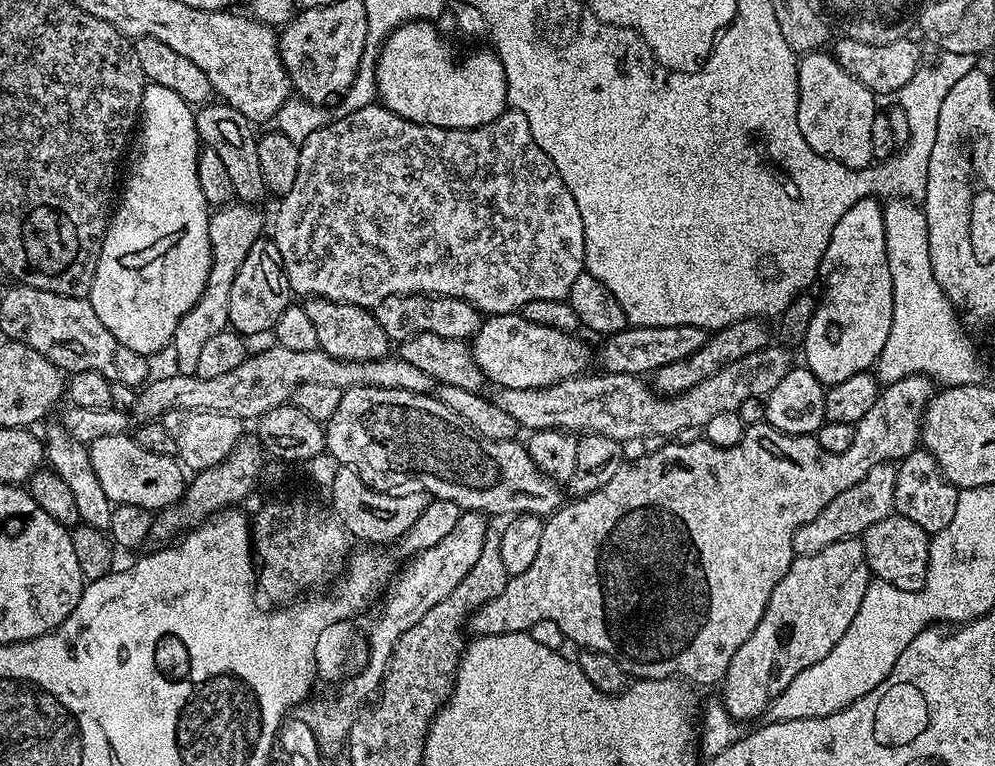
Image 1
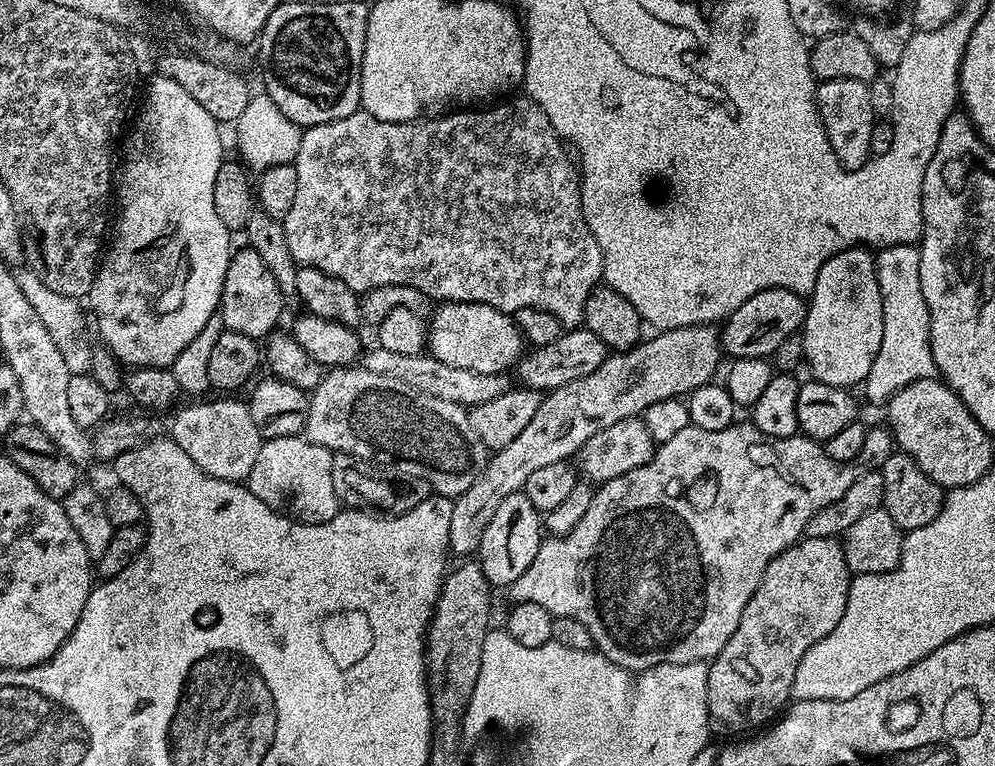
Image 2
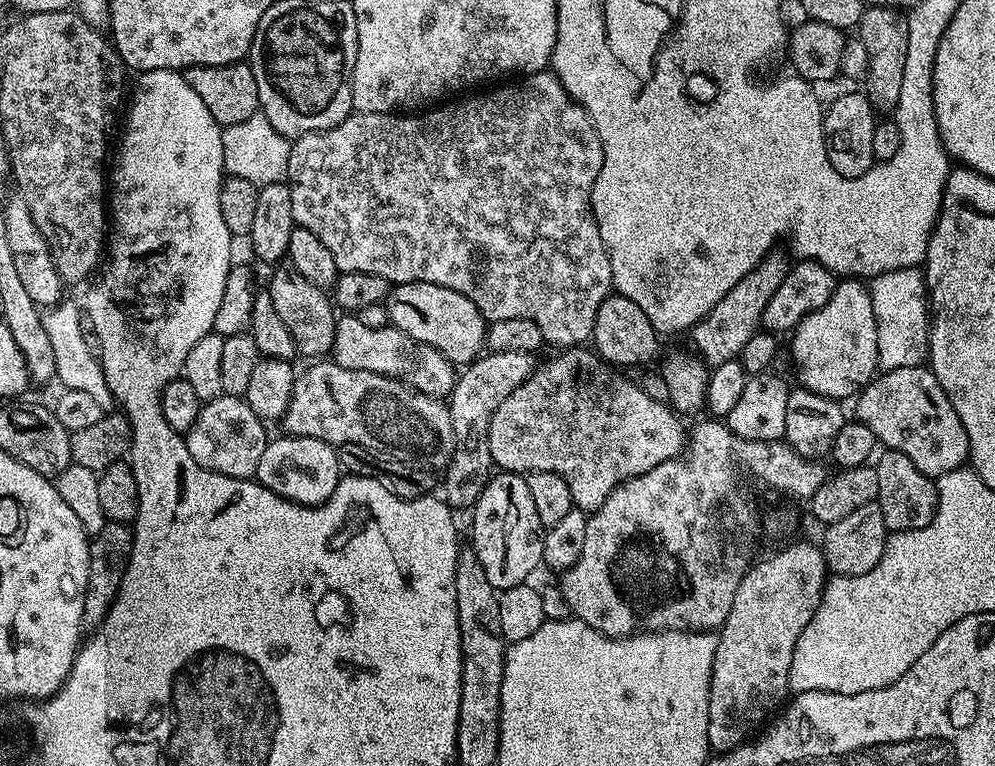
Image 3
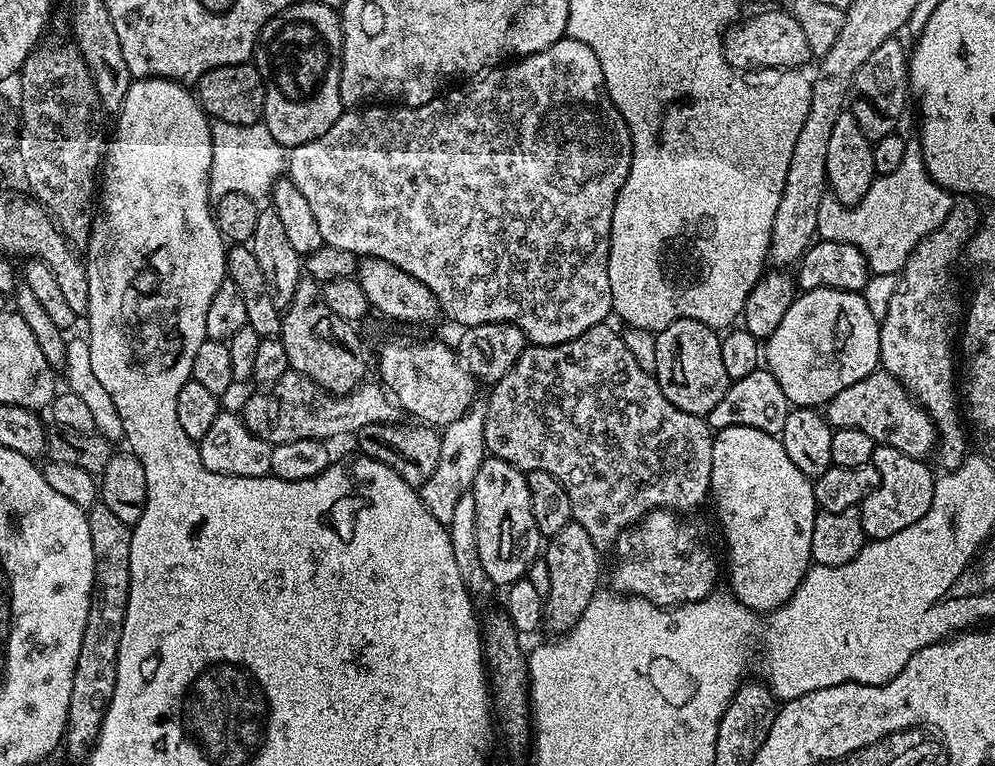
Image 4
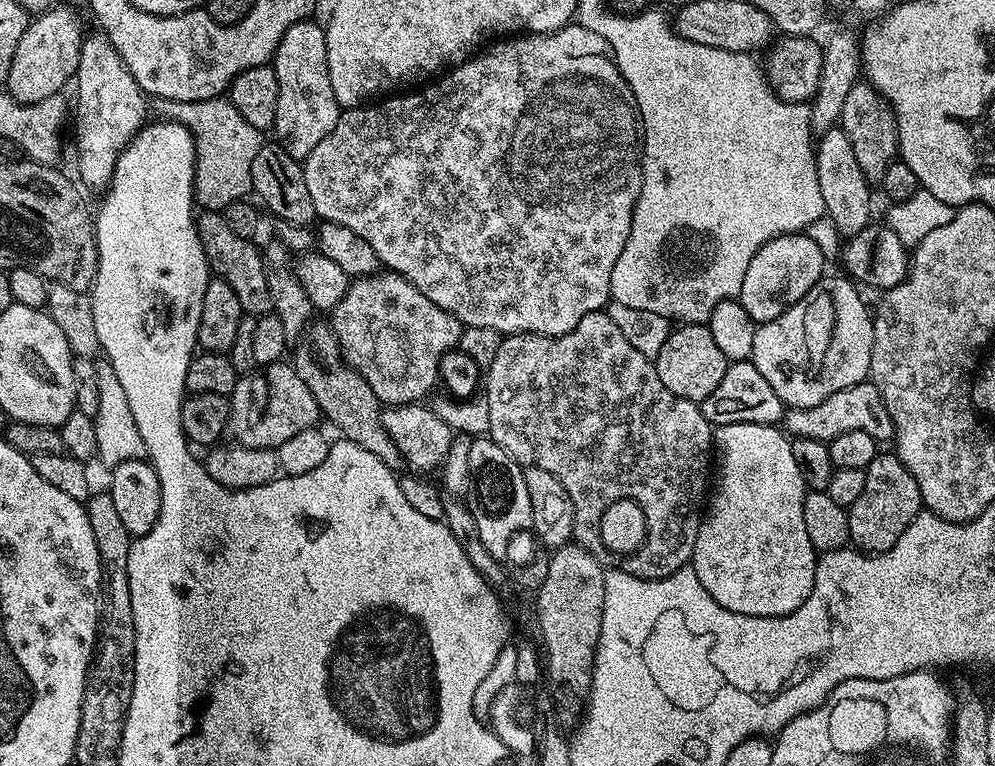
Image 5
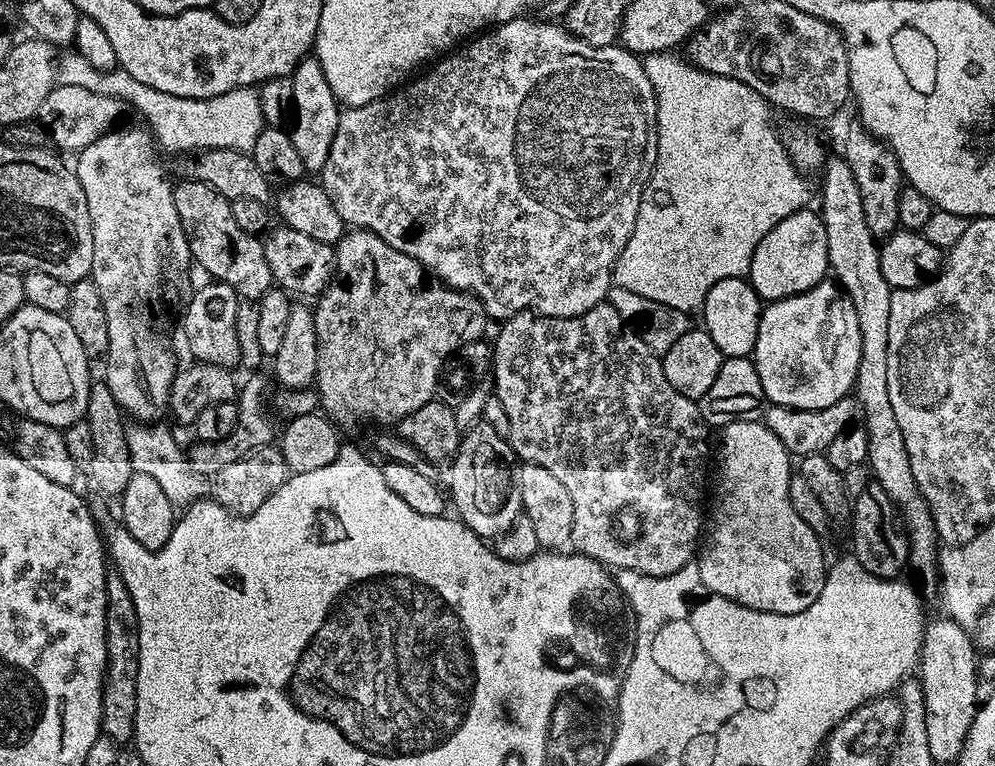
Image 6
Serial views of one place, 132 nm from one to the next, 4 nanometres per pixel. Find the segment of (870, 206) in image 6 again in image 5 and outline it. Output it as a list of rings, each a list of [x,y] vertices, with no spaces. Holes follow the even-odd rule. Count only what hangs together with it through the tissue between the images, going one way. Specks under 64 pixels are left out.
[[[857,82],[850,94],[846,94],[838,126],[846,134],[846,138],[850,138],[850,146],[862,174],[870,182],[879,182],[886,174],[886,166],[897,159],[900,147],[896,133],[896,116],[888,100],[872,84]]]

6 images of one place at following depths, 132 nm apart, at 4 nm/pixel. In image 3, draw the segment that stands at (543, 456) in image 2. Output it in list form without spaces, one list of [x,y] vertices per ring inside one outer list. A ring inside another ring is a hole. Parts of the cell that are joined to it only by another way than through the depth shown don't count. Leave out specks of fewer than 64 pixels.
[[[780,250],[769,252],[760,259],[758,266],[754,266],[754,270],[750,270],[750,274],[746,274],[746,278],[738,282],[738,286],[734,286],[734,290],[730,290],[730,294],[726,294],[726,298],[722,298],[722,302],[715,304],[690,329],[690,336],[696,343],[695,351],[705,364],[715,366],[739,357],[746,342],[761,327],[766,302],[770,302],[778,286],[782,286],[782,278],[786,278],[789,267],[790,260],[787,260]]]

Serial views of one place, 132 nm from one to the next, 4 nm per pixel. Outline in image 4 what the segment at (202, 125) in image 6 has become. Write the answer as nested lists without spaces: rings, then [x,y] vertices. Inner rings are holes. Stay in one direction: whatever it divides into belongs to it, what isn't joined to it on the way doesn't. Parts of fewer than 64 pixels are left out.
[[[212,120],[212,161],[210,162],[209,197],[226,194],[246,194],[246,198],[263,201],[277,180],[286,172],[286,150],[274,142],[274,134],[262,122],[238,126],[234,122]]]

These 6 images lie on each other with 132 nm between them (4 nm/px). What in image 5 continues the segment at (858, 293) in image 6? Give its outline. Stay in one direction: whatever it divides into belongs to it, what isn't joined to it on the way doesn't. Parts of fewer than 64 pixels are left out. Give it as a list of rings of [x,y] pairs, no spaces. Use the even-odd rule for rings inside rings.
[[[839,126],[826,130],[819,135],[818,141],[814,146],[816,152],[816,173],[818,174],[818,190],[822,190],[824,199],[824,210],[827,219],[832,219],[832,224],[841,232],[841,237],[847,238],[854,236],[862,231],[863,228],[869,227],[872,216],[872,192],[870,181],[862,174],[858,167],[858,161],[854,155],[854,150],[850,146],[850,138]]]

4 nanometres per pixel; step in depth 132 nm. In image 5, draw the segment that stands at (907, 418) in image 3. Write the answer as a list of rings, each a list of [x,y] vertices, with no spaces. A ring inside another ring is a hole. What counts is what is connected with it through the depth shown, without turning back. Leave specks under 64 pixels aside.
[[[870,382],[846,386],[846,390],[830,394],[830,398],[822,398],[818,406],[788,408],[782,428],[792,438],[814,438],[825,442],[838,438],[838,434],[847,434],[850,430],[866,430],[866,434],[878,442],[891,441],[894,436],[890,410],[886,410],[882,394]]]

